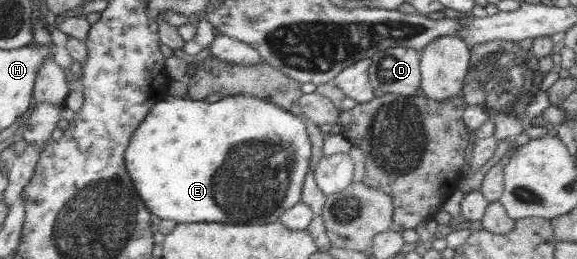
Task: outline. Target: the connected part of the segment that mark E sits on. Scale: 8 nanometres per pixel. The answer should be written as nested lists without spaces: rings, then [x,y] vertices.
[[[235,95],[198,101],[189,97],[169,96],[159,102],[147,115],[141,128],[135,132],[135,138],[127,149],[128,171],[144,197],[151,212],[161,219],[177,220],[183,223],[225,222],[231,225],[268,225],[281,220],[281,217],[303,200],[303,188],[307,174],[311,170],[314,158],[314,145],[309,135],[309,122],[295,111],[287,110],[274,102],[258,96]]]

